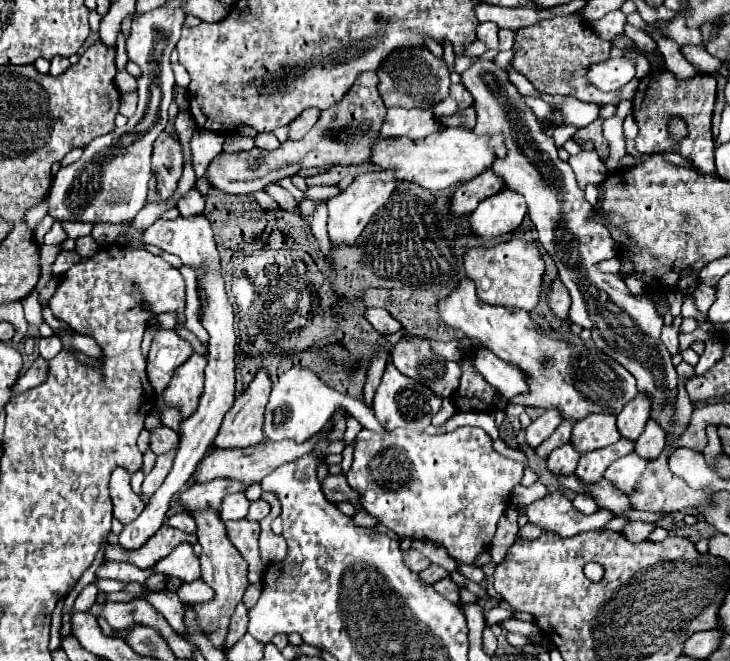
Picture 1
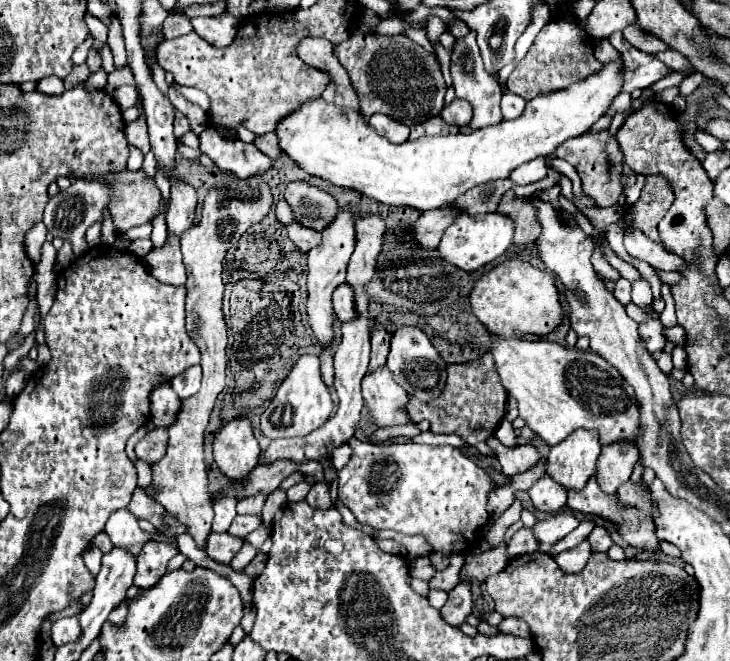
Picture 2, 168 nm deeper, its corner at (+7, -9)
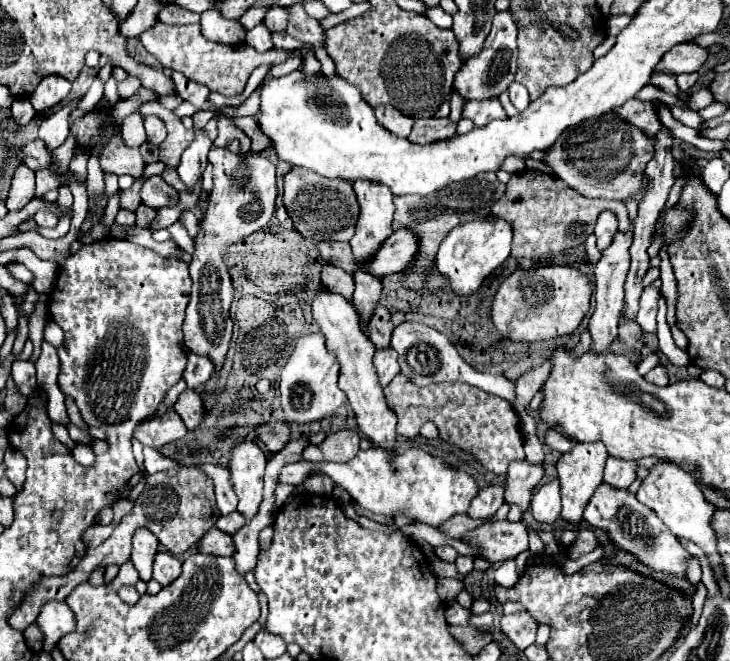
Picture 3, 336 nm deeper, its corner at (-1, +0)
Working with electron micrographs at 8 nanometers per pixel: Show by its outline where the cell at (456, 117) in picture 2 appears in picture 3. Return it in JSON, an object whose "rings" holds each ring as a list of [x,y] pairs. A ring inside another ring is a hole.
{"rings":[[[488,100],[488,102],[466,102],[464,104],[464,118],[470,118],[476,126],[486,126],[490,120],[506,118],[506,112],[500,104],[500,100]]]}

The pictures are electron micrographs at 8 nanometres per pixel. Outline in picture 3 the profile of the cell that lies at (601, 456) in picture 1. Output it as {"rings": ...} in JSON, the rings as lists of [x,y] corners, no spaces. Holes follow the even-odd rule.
{"rings":[[[600,484],[584,510],[584,520],[594,528],[604,530],[618,550],[632,554],[648,568],[666,572],[670,576],[686,576],[690,558],[688,550],[678,542],[674,534],[670,534],[668,526],[664,526],[664,522],[660,522],[660,518],[648,506],[640,504],[628,490],[616,490],[612,486]]]}

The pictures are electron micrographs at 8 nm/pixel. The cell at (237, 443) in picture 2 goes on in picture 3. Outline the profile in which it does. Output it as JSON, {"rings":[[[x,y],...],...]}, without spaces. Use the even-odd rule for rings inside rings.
{"rings":[[[242,442],[232,448],[230,474],[234,490],[240,498],[238,512],[244,516],[244,524],[248,524],[256,510],[260,508],[262,498],[262,478],[264,478],[266,456],[256,442]]]}

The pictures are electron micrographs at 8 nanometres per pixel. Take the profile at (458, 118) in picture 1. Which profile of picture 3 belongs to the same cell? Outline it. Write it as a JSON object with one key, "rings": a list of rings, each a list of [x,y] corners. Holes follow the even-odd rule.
{"rings":[[[428,118],[428,120],[416,120],[414,128],[408,136],[414,144],[432,144],[438,140],[452,138],[456,134],[456,124],[450,122],[450,118]]]}

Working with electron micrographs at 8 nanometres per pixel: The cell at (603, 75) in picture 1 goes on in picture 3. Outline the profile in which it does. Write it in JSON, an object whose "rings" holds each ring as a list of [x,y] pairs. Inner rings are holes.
{"rings":[[[680,44],[674,46],[662,60],[656,70],[672,70],[674,74],[682,72],[698,72],[700,66],[708,60],[710,52],[708,48],[702,48],[698,44]]]}

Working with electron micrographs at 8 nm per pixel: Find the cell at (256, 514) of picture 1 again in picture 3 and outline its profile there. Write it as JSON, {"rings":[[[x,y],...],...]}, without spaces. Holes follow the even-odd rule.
{"rings":[[[232,512],[228,516],[220,516],[216,522],[216,528],[220,528],[226,534],[234,534],[236,530],[240,530],[244,526],[244,516],[238,512]]]}

